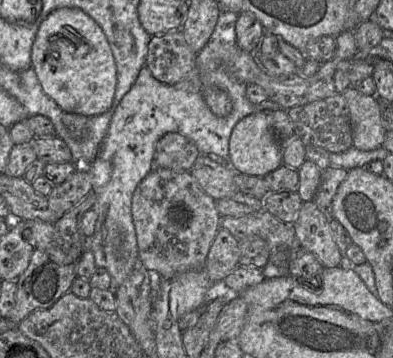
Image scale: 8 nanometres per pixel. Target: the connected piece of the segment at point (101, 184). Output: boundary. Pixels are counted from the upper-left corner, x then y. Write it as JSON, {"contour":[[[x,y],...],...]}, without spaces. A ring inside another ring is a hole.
{"contour":[[[209,40],[208,43],[202,48],[202,50],[197,54],[196,65],[199,69],[200,78],[201,78],[201,81],[204,85],[216,86],[216,87],[226,91],[230,95],[232,103],[233,103],[233,109],[232,109],[232,111],[229,115],[227,115],[226,117],[218,117],[215,114],[213,114],[212,111],[210,110],[210,108],[207,106],[206,102],[203,99],[203,96],[201,94],[201,87],[194,87],[191,82],[179,82],[175,85],[168,85],[168,84],[165,84],[165,83],[161,83],[152,75],[150,69],[145,65],[141,68],[141,70],[138,74],[138,77],[137,77],[135,83],[133,84],[133,86],[131,87],[131,89],[124,95],[124,97],[120,101],[119,105],[117,106],[115,112],[112,116],[107,135],[103,140],[101,148],[100,148],[95,160],[93,161],[93,163],[89,167],[87,167],[87,169],[90,173],[90,176],[91,176],[92,191],[94,192],[95,197],[96,197],[96,201],[95,201],[93,208],[96,210],[96,212],[98,214],[97,222],[96,222],[96,225],[95,225],[95,231],[93,233],[93,236],[90,239],[88,239],[88,248],[90,248],[93,252],[96,267],[99,267],[99,268],[101,267],[101,268],[104,268],[108,271],[108,273],[111,277],[111,285],[110,285],[109,290],[112,291],[114,294],[117,291],[118,287],[128,277],[128,275],[130,274],[137,258],[139,258],[136,232],[135,232],[135,227],[134,227],[134,224],[133,224],[132,213],[131,213],[132,197],[133,197],[133,193],[134,193],[135,189],[137,188],[137,186],[139,185],[139,183],[155,168],[153,158],[154,158],[155,145],[156,145],[157,141],[164,134],[166,134],[168,132],[176,132],[176,133],[182,134],[185,137],[191,139],[195,143],[195,145],[196,145],[196,147],[199,150],[201,155],[216,154],[219,157],[221,157],[223,159],[223,161],[225,161],[227,163],[227,159],[228,159],[228,155],[229,155],[229,140],[230,140],[233,128],[241,119],[243,119],[244,117],[249,116],[249,115],[253,114],[255,111],[257,111],[257,105],[252,104],[246,96],[247,85],[231,79],[227,75],[225,70],[223,68],[221,68],[221,65],[222,65],[222,45],[224,43],[227,43],[227,42],[222,42],[222,40]]]}

